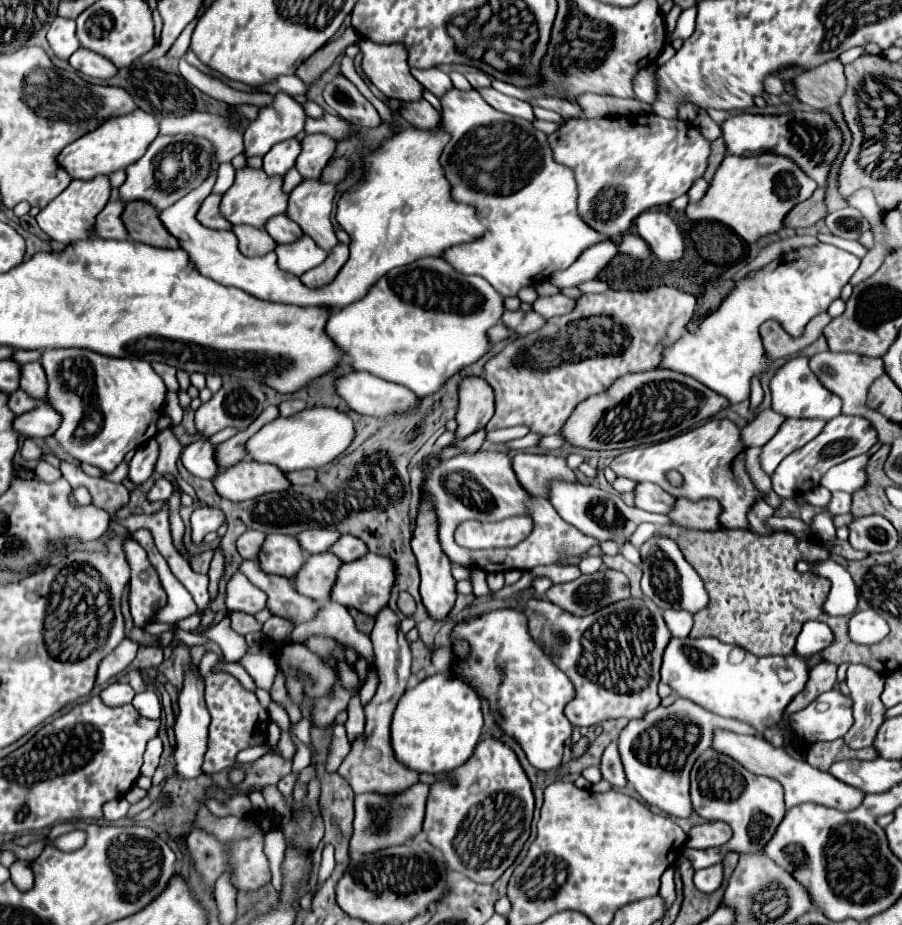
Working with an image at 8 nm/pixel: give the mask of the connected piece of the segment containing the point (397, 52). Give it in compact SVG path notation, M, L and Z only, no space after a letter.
M361 39L357 45L363 53L363 71L379 91L399 101L423 97L423 85L411 75L401 45L377 45L369 39Z

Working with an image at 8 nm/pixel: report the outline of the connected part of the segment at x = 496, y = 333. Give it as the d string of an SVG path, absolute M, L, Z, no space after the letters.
M500 323L489 329L488 335L491 344L495 344L497 342L507 339L510 335L510 332L504 324Z

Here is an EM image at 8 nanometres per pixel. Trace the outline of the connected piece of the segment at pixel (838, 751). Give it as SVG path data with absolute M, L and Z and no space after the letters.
M843 739L811 743L811 745L807 747L807 753L805 753L807 763L813 765L815 769L819 769L819 771L829 771L829 767L831 767L835 761L844 759L872 760L878 756L878 752L873 747L852 750Z

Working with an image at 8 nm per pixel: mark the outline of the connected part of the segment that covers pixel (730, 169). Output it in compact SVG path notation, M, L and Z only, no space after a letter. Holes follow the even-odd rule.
M727 155L719 165L719 171L707 195L699 203L689 203L685 215L693 221L719 221L731 227L741 239L755 243L765 235L779 233L785 227L785 217L789 215L789 211L797 203L809 199L815 189L817 183L811 177L807 177L791 159L781 159L779 155ZM795 187L797 197L793 197Z

